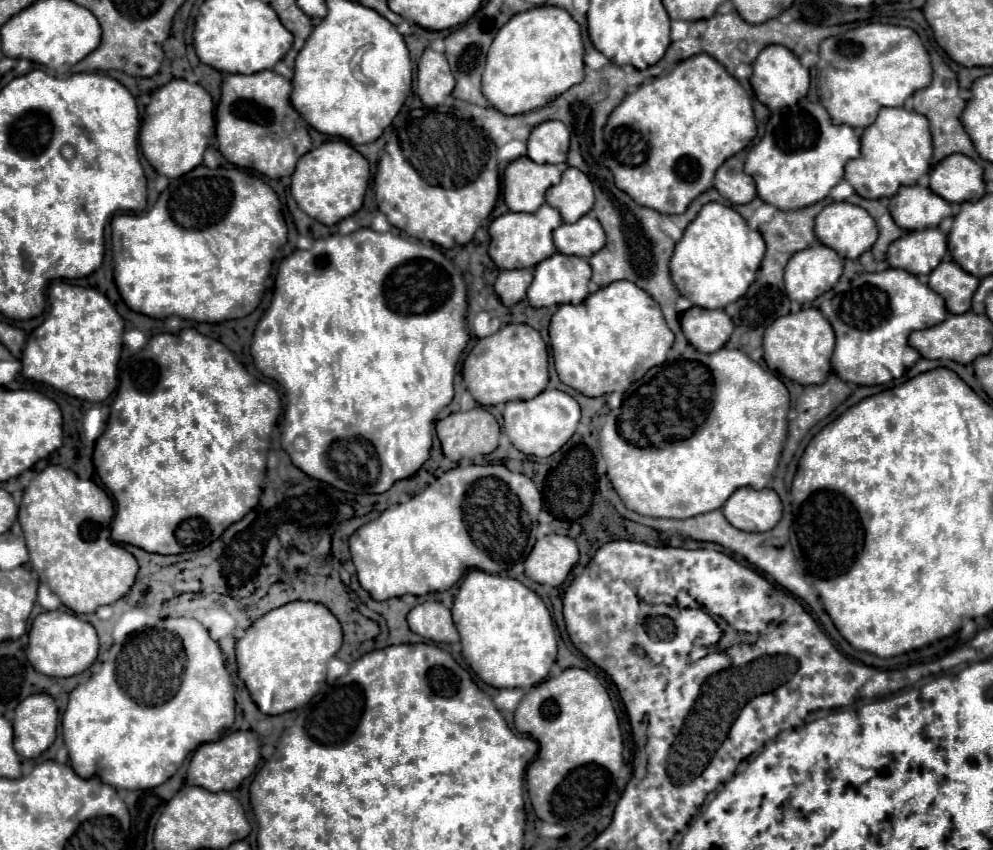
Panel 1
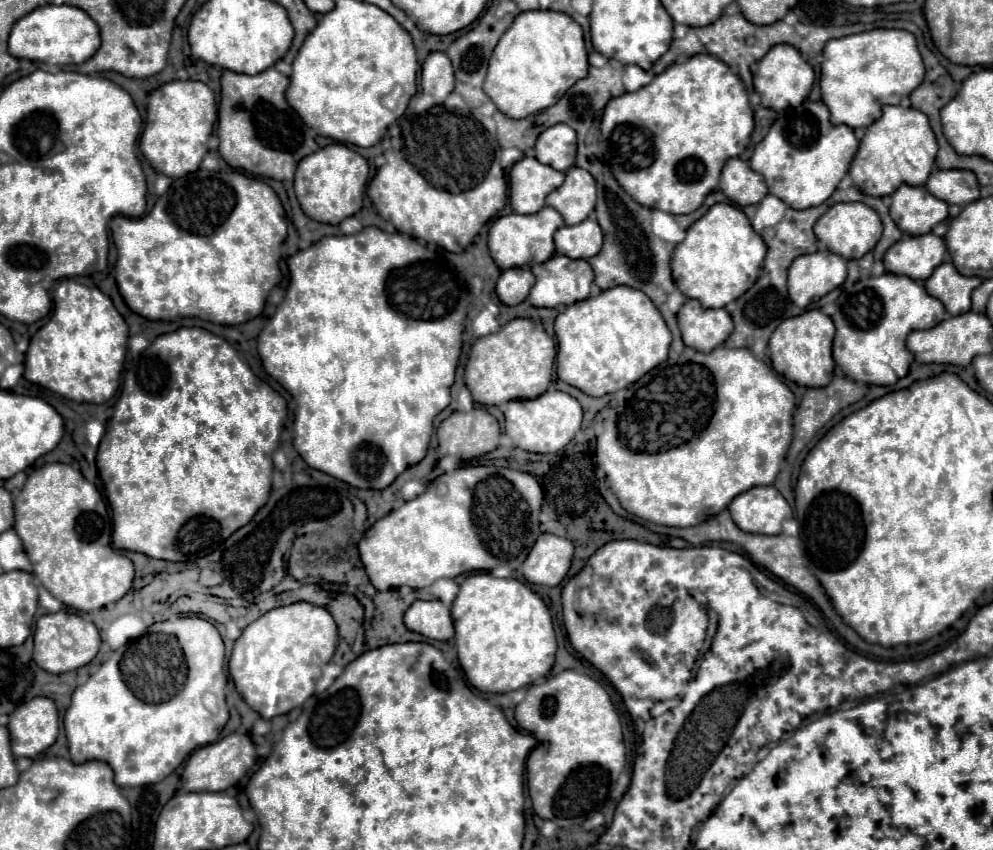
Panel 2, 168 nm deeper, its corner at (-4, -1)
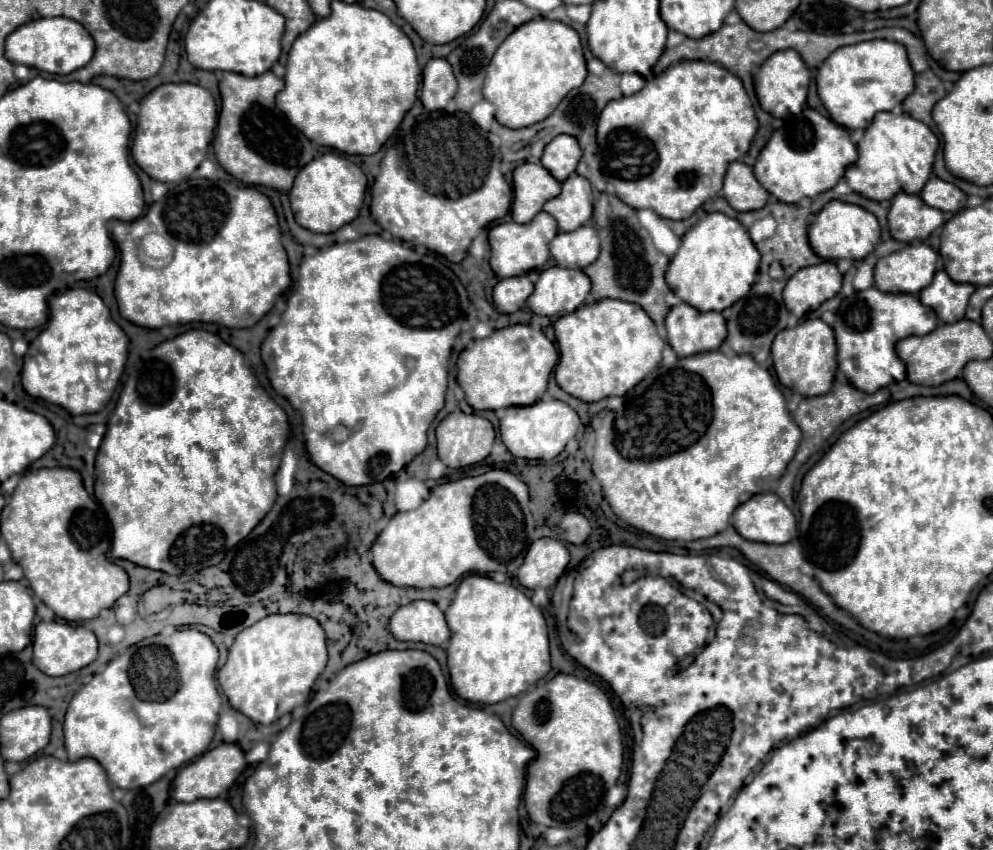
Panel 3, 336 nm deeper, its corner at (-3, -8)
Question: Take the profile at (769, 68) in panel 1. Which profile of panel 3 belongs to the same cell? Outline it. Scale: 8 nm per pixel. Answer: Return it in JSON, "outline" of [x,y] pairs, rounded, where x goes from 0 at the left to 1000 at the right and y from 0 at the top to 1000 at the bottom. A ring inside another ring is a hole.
{"outline":[[[784,59],[776,68],[772,68],[760,92],[760,111],[770,132],[782,139],[791,139],[795,134],[805,134],[813,118],[817,87],[801,59]]]}

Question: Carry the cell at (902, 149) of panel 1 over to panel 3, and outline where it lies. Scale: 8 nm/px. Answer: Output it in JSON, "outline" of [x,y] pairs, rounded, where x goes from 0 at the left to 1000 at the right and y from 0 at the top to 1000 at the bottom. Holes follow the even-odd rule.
{"outline":[[[885,132],[863,169],[865,186],[861,193],[853,195],[851,212],[859,226],[883,238],[897,235],[905,224],[925,228],[938,207],[944,172],[944,160],[930,144],[915,134]]]}

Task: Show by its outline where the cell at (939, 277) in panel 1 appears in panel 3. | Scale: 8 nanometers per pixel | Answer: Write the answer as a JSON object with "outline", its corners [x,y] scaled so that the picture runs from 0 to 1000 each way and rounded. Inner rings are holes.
{"outline":[[[944,320],[938,336],[925,344],[925,353],[932,360],[938,360],[946,369],[946,376],[954,381],[954,379],[966,379],[966,374],[972,374],[974,355],[980,344],[982,344],[982,336],[960,332],[954,325],[954,320]]]}

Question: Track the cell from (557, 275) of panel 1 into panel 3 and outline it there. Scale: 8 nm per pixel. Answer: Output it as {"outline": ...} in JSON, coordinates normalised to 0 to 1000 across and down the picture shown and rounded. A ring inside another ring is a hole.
{"outline":[[[557,313],[543,322],[539,344],[531,351],[531,360],[545,372],[573,369],[589,355],[593,341],[595,329],[587,318]]]}

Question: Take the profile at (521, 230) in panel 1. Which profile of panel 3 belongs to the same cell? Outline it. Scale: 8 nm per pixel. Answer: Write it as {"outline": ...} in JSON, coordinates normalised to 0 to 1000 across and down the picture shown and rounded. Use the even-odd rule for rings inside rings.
{"outline":[[[543,249],[533,264],[509,261],[492,271],[494,287],[494,315],[503,327],[513,327],[519,322],[529,322],[533,318],[545,318],[553,306],[553,285],[561,275],[561,261],[555,252]]]}

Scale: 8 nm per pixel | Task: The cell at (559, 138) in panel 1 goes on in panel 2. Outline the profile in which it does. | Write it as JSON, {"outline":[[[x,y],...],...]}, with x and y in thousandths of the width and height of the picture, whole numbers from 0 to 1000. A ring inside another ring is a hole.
{"outline":[[[562,145],[552,149],[540,166],[540,187],[560,201],[570,201],[580,187],[580,154],[576,149]]]}

